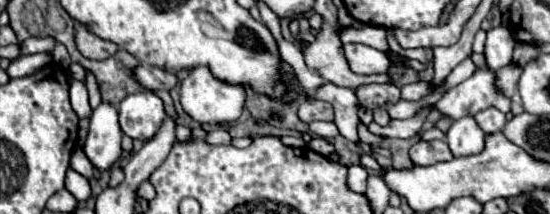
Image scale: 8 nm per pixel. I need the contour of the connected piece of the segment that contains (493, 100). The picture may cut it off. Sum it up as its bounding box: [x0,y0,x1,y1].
[433,66,511,120]

